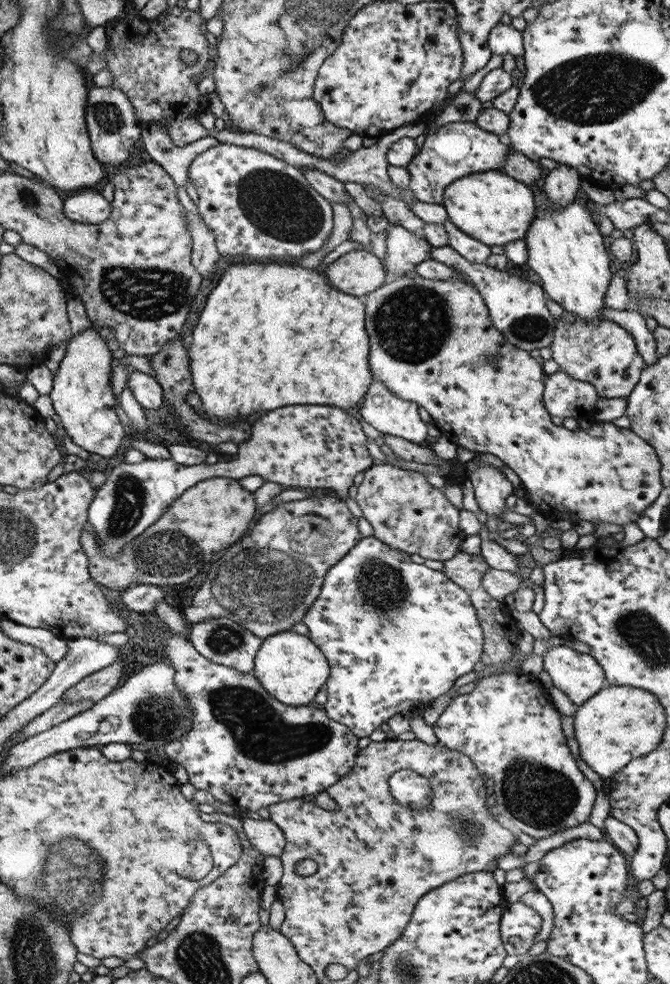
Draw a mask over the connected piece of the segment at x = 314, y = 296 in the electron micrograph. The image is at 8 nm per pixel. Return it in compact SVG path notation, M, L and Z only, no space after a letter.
M253 262L235 263L224 270L219 281L211 289L203 309L191 330L191 342L186 347L188 356L189 375L195 395L199 397L201 410L213 421L237 421L242 419L253 419L260 413L275 410L282 406L293 406L293 404L321 404L346 409L357 405L361 397L367 392L369 385L374 380L368 365L369 337L364 327L364 305L357 296L351 296L339 292L331 284L326 282L324 275L317 273L315 269L305 269L296 263L277 262Z

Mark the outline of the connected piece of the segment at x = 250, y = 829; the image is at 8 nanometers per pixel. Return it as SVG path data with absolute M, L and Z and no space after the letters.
M240 818L249 844L265 857L279 857L284 849L284 836L269 819Z

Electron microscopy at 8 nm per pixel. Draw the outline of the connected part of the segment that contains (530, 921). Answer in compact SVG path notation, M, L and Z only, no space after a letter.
M520 901L507 903L499 921L499 934L506 954L522 956L539 932L539 914Z

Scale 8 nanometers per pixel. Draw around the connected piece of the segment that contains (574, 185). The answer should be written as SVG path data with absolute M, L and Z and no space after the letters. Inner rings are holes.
M559 164L546 174L541 187L550 207L562 209L567 203L574 202L579 196L581 177L569 166Z

